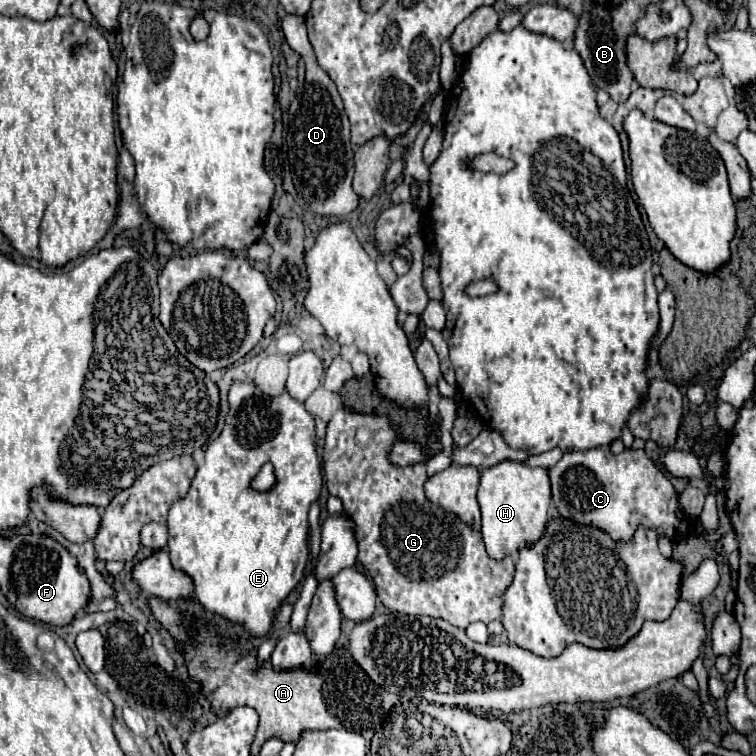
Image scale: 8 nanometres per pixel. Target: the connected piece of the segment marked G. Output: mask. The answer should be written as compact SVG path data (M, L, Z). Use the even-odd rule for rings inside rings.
M344 410L344 448L324 448L322 452L322 460L324 460L324 476L326 476L326 486L328 486L328 492L338 496L342 502L344 502L344 514L348 518L352 518L354 522L354 538L358 542L358 562L362 564L362 568L370 574L370 578L374 580L376 584L376 592L378 592L378 598L382 600L382 604L392 610L392 612L404 612L404 614L418 614L418 616L432 616L432 618L444 618L448 620L450 624L454 626L460 626L460 628L466 628L468 624L472 622L492 622L492 620L498 620L502 616L502 594L506 592L508 584L512 584L512 578L514 578L514 562L510 556L506 556L504 560L492 560L488 558L486 550L484 550L484 542L482 542L482 536L480 532L474 532L470 526L466 526L462 520L458 520L454 514L448 514L444 512L440 506L432 504L426 496L424 496L424 482L426 482L426 464L424 462L418 462L418 464L412 464L412 466L406 466L406 468L398 468L398 466L392 466L388 462L388 450L394 442L396 434L388 422L388 418L384 416L364 416L364 414L354 414L354 412L346 412Z

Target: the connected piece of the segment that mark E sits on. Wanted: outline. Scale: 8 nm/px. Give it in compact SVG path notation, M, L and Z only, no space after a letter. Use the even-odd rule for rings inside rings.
M246 382L246 384L232 384L230 388L230 412L226 416L226 426L222 430L222 434L218 436L218 440L210 442L206 446L204 452L204 464L196 470L196 476L192 480L192 486L188 490L188 494L174 502L168 514L168 554L172 560L172 566L176 570L182 570L184 574L188 574L194 582L194 598L198 602L198 606L202 606L204 610L216 614L216 616L224 616L224 620L236 622L240 624L250 636L266 636L272 632L272 624L276 618L276 610L282 606L282 602L286 600L286 596L296 588L296 584L302 580L304 576L304 568L308 564L308 510L312 506L312 502L316 502L320 488L322 488L322 470L320 470L320 460L316 454L316 444L314 444L314 416L310 412L306 412L304 404L300 404L298 400L294 400L288 392L282 392L278 398L266 398L262 396L262 392L256 388L254 382ZM272 462L276 468L276 486L268 492L258 492L250 486L250 480L258 474L260 466Z

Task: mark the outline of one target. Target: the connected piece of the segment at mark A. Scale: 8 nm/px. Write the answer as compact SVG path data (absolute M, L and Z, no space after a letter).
M206 632L198 636L198 646L186 648L186 664L190 676L202 682L202 690L210 698L214 714L222 716L236 706L252 706L260 714L260 724L254 738L256 754L272 736L284 742L296 742L306 730L344 728L358 732L364 738L372 738L380 728L380 722L384 722L388 716L390 708L400 702L400 696L376 686L354 662L350 652L340 646L336 646L330 658L326 658L322 664L314 664L310 670L274 672L272 664L266 662L256 674L254 652L250 652L248 660L236 650L236 646L224 646L214 634Z

